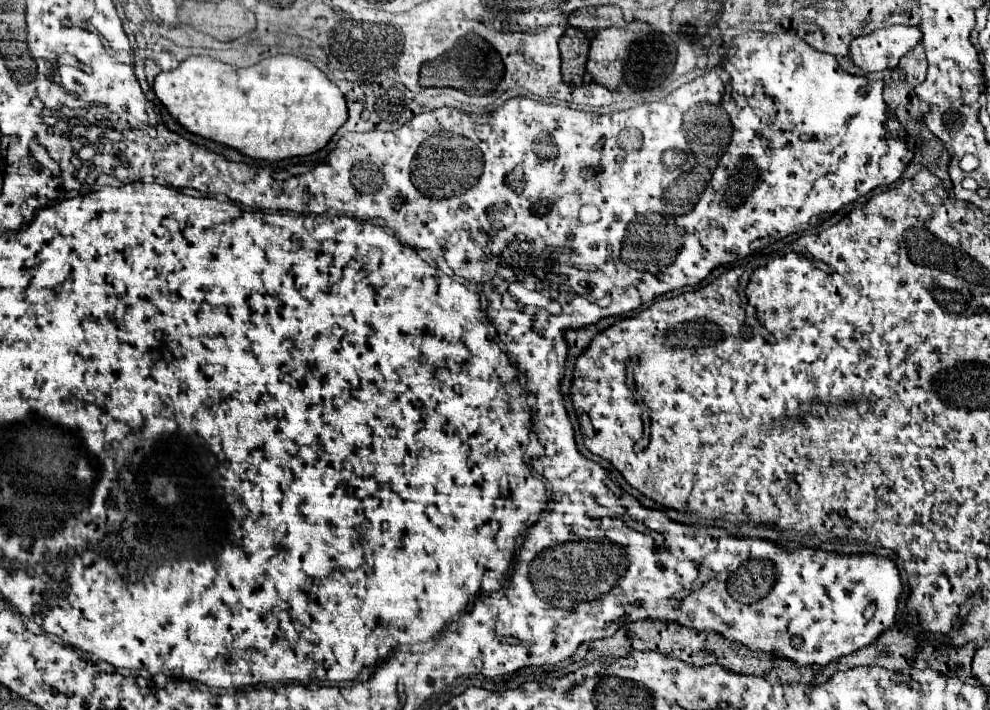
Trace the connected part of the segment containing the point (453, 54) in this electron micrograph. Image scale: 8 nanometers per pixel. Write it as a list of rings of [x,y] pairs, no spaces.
[[[466,35],[458,41],[458,45],[446,55],[428,61],[420,69],[420,85],[422,87],[454,87],[468,95],[486,95],[492,93],[500,79],[504,77],[504,65],[500,55],[494,51],[490,43],[480,39],[478,35]]]

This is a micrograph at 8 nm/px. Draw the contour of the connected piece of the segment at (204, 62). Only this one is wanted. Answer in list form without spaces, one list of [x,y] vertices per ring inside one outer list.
[[[294,55],[268,57],[246,69],[236,69],[210,57],[190,57],[174,71],[162,71],[154,81],[154,93],[168,109],[172,119],[188,133],[232,147],[238,153],[260,161],[280,161],[312,155],[324,149],[348,119],[346,101],[340,89],[316,65]]]

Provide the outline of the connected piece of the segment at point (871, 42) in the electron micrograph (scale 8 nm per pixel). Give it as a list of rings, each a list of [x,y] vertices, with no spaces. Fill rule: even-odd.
[[[894,25],[878,29],[870,35],[856,37],[850,43],[850,59],[860,69],[896,69],[902,55],[906,55],[918,41],[922,33],[918,27]]]

